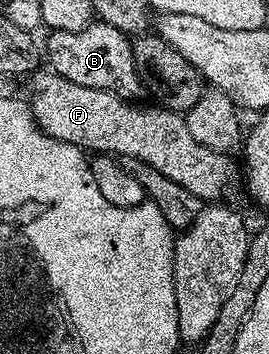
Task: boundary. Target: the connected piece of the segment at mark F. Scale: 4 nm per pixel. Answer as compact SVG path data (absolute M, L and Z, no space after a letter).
M45 68L32 75L33 117L53 137L73 142L89 152L114 156L135 156L163 172L167 180L175 180L189 194L205 204L213 204L233 182L233 162L228 153L204 146L191 136L184 117L176 110L166 110L160 104L133 106L132 101L120 98L112 90L83 88L71 84L63 76Z

